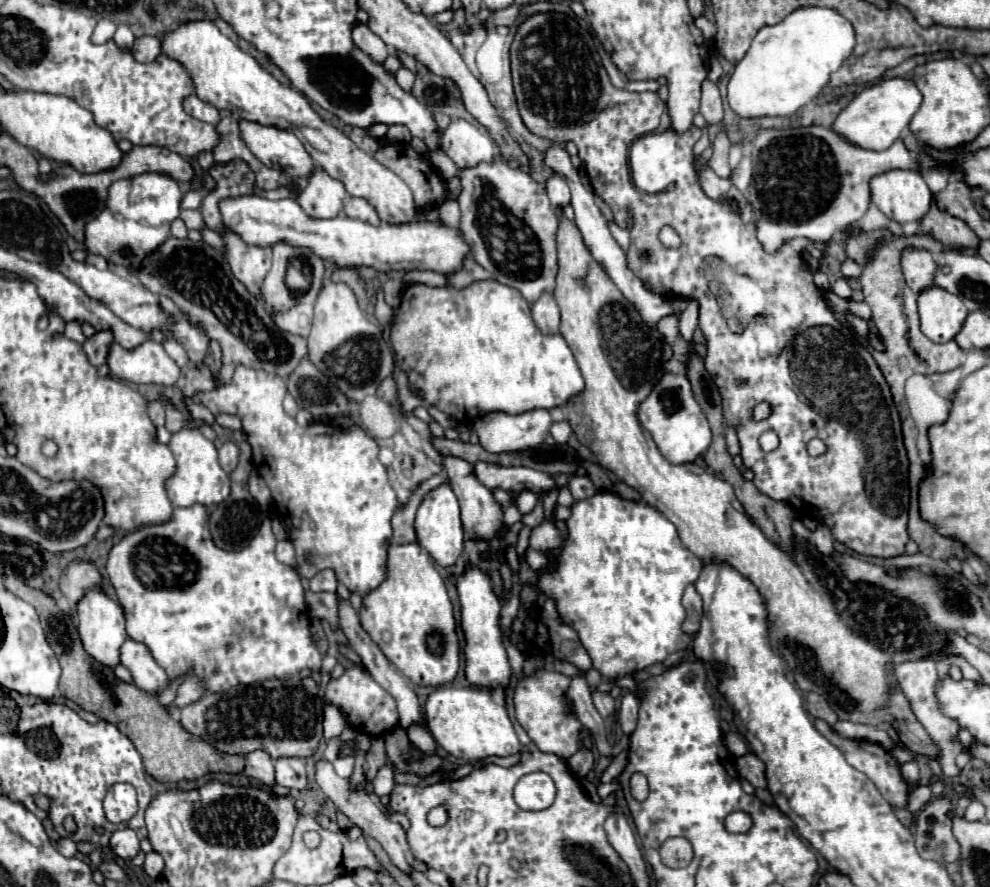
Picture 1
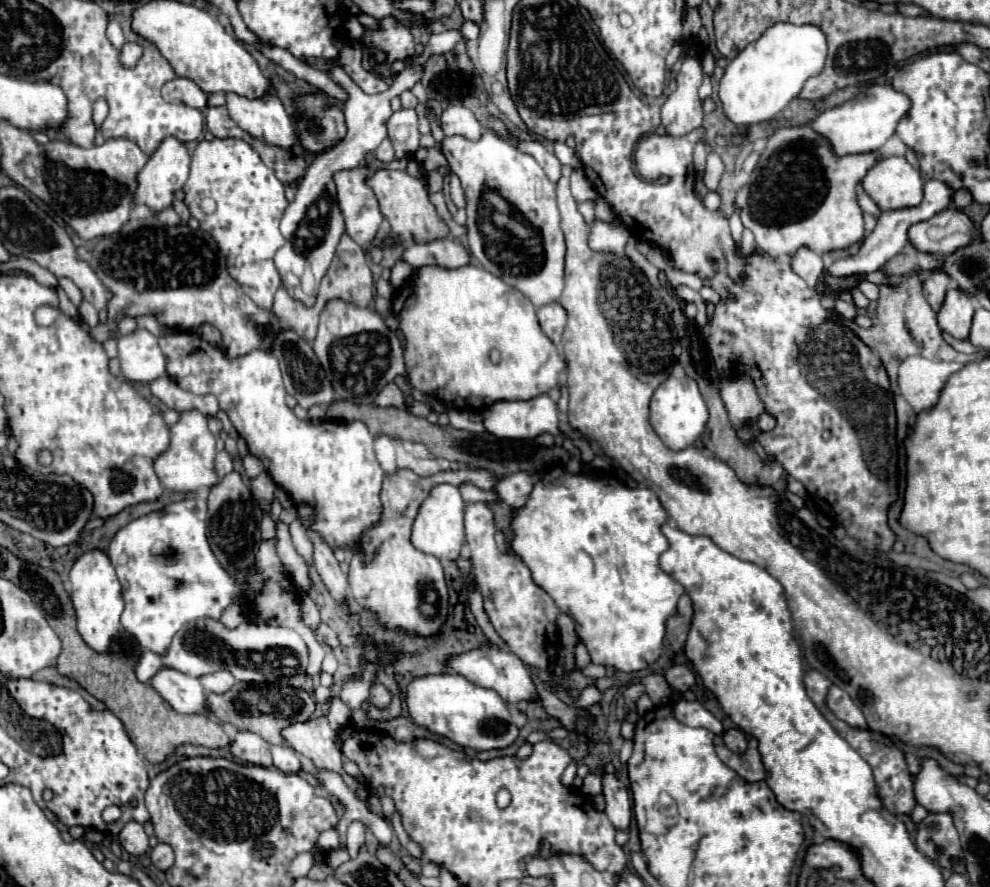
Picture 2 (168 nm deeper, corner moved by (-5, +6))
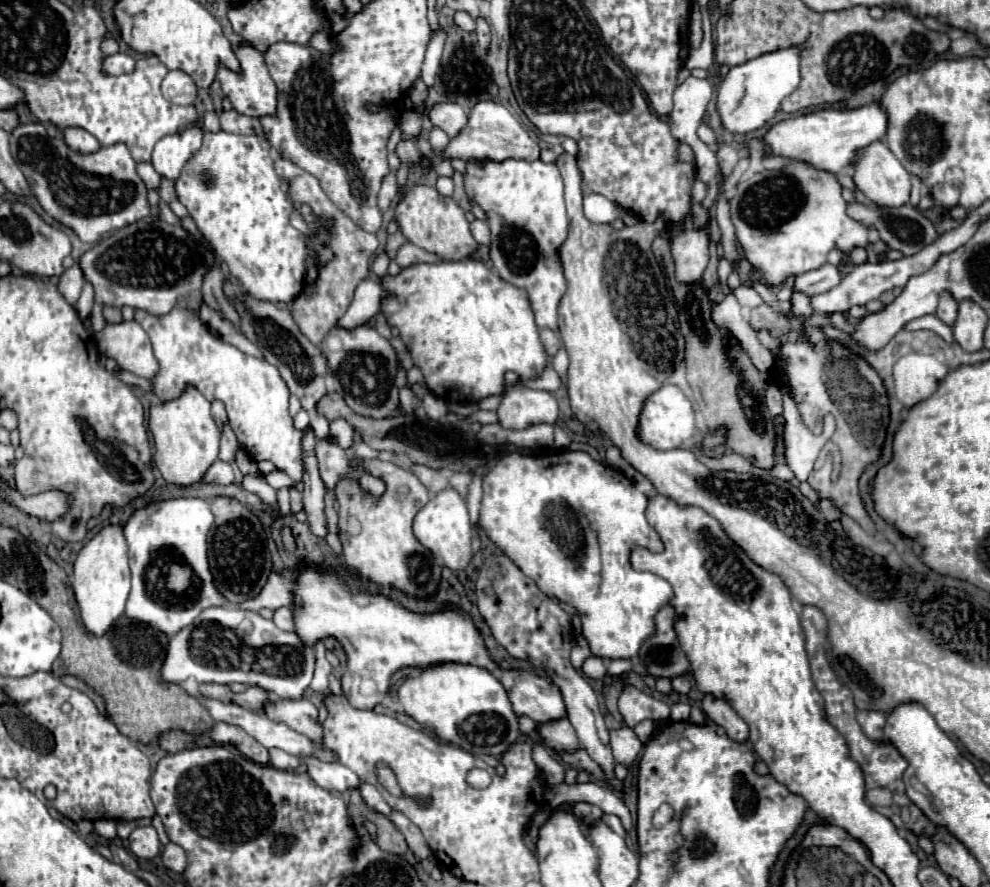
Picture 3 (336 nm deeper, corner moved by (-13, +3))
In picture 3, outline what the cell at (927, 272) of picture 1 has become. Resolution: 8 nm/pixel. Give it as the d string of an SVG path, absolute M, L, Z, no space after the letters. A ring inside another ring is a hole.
M941 293L935 315L937 315L945 325L953 327L955 319L957 319L957 309L959 309L959 307L957 307L957 301L955 301L949 293Z

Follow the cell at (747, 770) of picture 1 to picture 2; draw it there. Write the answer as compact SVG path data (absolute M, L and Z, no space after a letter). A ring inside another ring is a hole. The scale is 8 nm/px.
M727 730L723 734L723 740L725 740L725 746L735 754L743 754L747 750L747 738L741 730Z

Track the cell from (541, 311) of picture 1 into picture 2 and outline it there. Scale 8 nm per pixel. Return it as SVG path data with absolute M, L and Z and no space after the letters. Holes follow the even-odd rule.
M559 302L545 304L545 306L537 308L537 318L539 318L539 324L541 324L543 332L557 346L561 346L561 334L563 334L563 328L567 324L567 312L565 312L565 308Z

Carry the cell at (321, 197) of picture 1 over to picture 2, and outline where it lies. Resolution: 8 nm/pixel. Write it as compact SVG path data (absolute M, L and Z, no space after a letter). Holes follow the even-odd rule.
M453 28L447 32L439 32L439 34L435 32L431 36L429 44L425 46L425 50L419 56L415 56L413 64L407 64L403 72L393 76L393 84L389 86L389 90L375 94L375 96L365 94L339 66L329 74L349 94L349 98L345 102L345 110L343 110L345 112L345 124L347 124L347 136L337 146L325 150L323 154L317 154L313 158L313 162L309 164L305 176L301 178L301 182L297 186L295 200L287 206L287 210L281 218L281 234L285 238L285 244L275 254L275 266L279 270L283 288L289 292L289 296L299 300L307 308L315 304L319 284L321 284L321 280L323 280L323 276L325 276L325 272L327 272L327 268L335 256L335 250L337 250L341 236L345 234L345 218L341 216L341 210L337 204L337 188L333 184L333 176L341 170L359 168L365 162L365 154L373 152L383 142L383 138L387 138L387 122L393 114L391 98L399 96L405 90L411 90L423 78L423 70L427 66L427 60L433 54L447 54L461 40L463 40L461 28Z

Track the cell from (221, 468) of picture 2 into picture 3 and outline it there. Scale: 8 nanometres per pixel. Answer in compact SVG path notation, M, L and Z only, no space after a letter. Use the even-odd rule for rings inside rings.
M215 461L209 471L205 473L203 483L219 483L219 485L229 485L233 483L233 467L225 461Z

